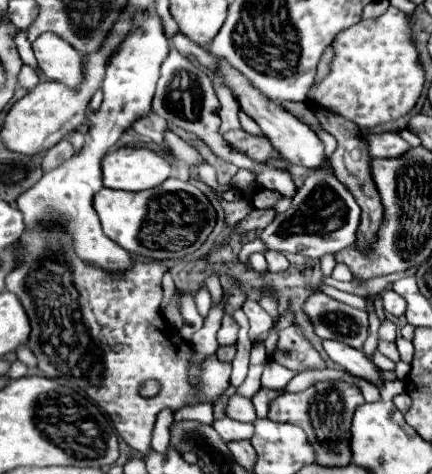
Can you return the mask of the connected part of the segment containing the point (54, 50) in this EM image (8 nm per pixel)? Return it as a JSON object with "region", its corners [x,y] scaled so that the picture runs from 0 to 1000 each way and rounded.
{"region":[[[95,72],[76,89],[76,110],[90,143],[113,169],[141,173],[164,190],[197,173],[192,118],[178,105],[164,105],[141,80],[127,80],[127,72]]]}

